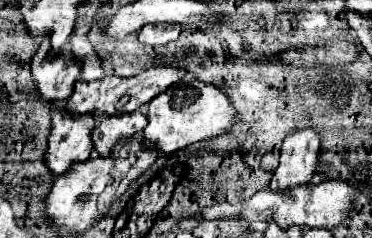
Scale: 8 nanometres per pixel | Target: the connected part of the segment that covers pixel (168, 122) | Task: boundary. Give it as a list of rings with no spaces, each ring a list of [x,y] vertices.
[[[198,79],[168,87],[148,103],[148,127],[144,129],[146,147],[156,147],[160,155],[172,155],[182,147],[204,141],[228,131],[234,125],[236,111],[228,105],[228,97],[214,85]]]

